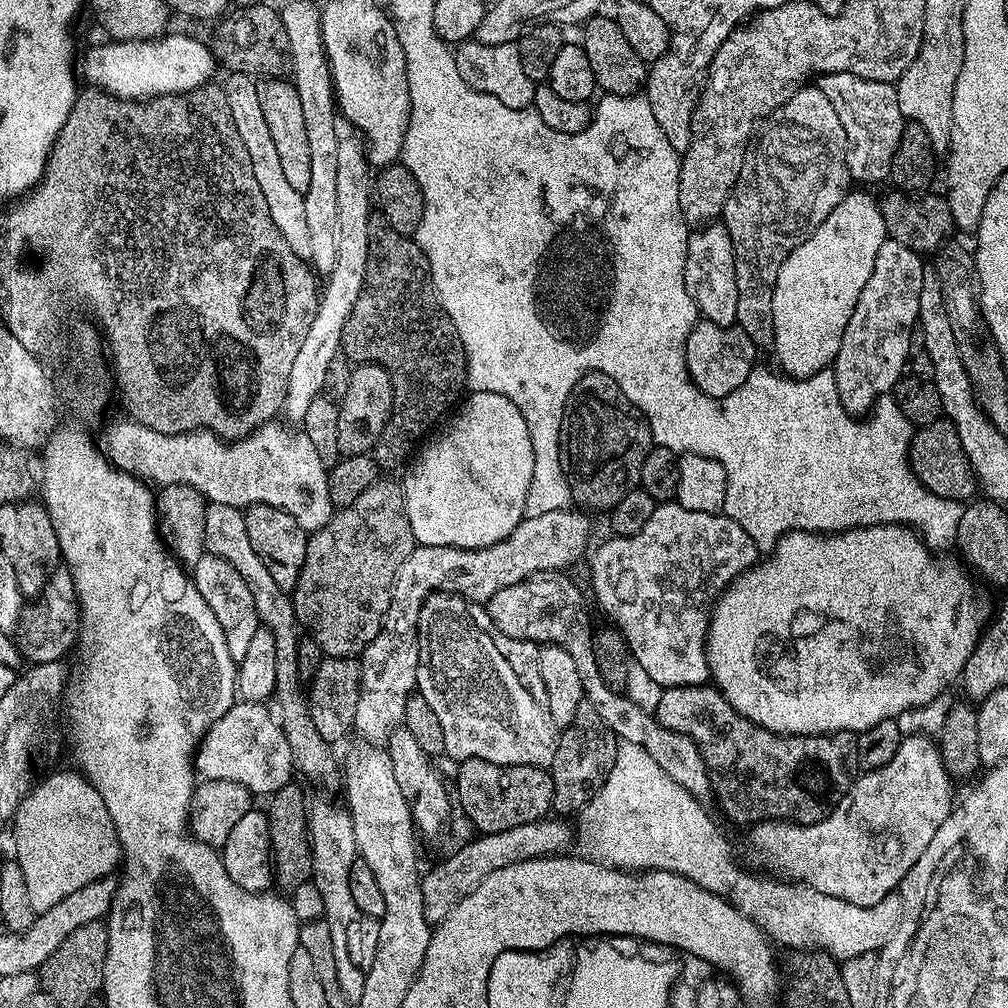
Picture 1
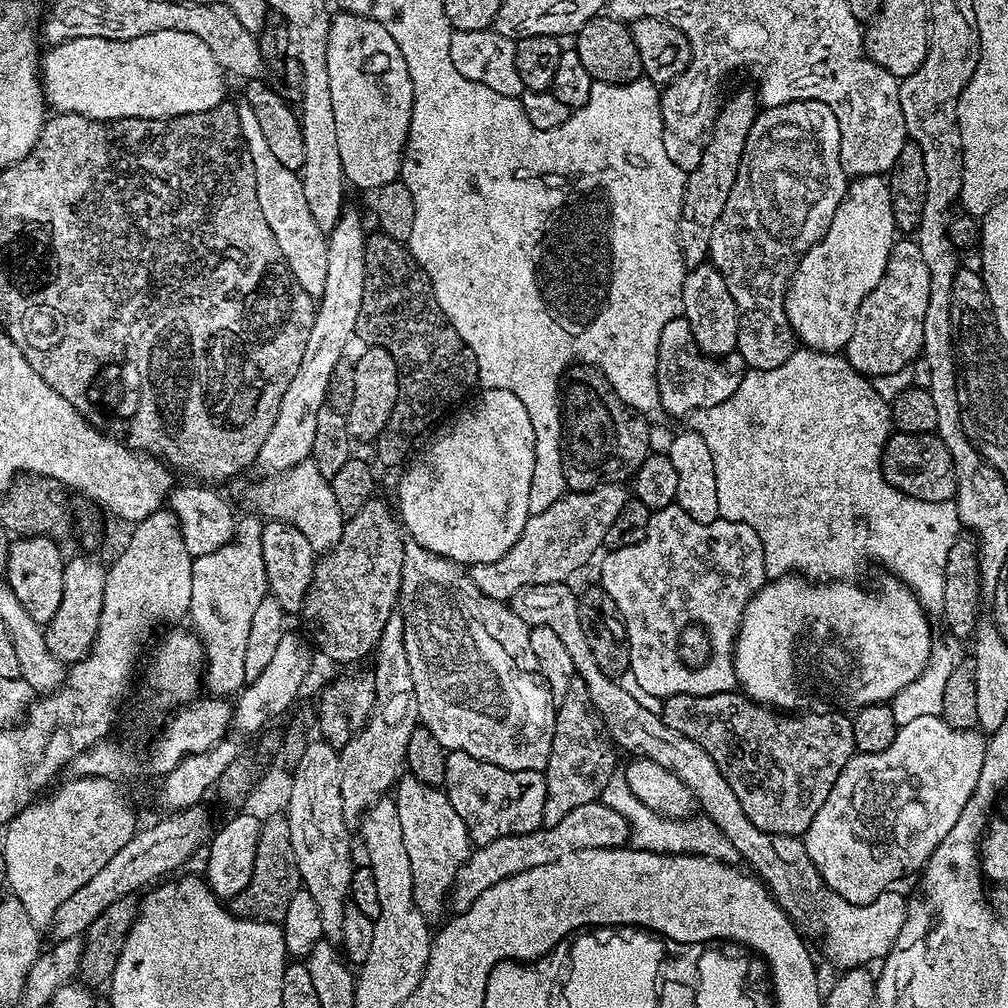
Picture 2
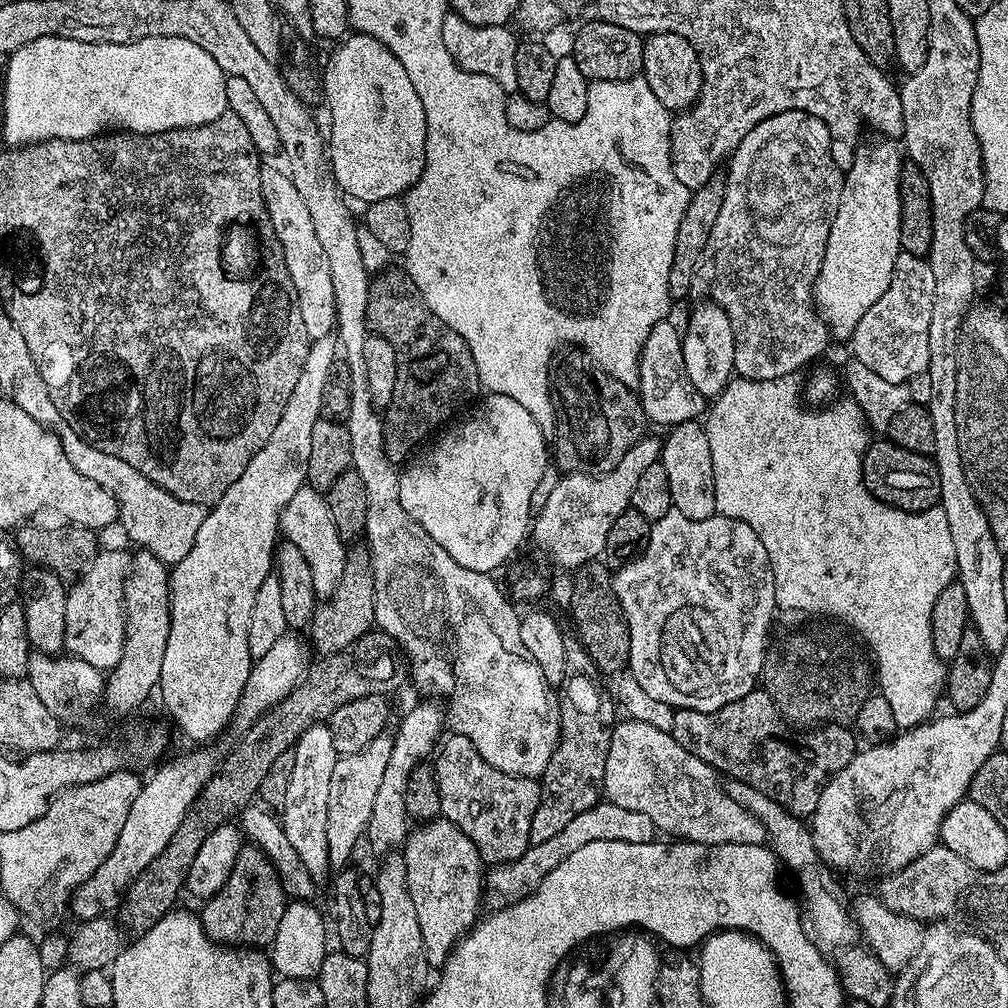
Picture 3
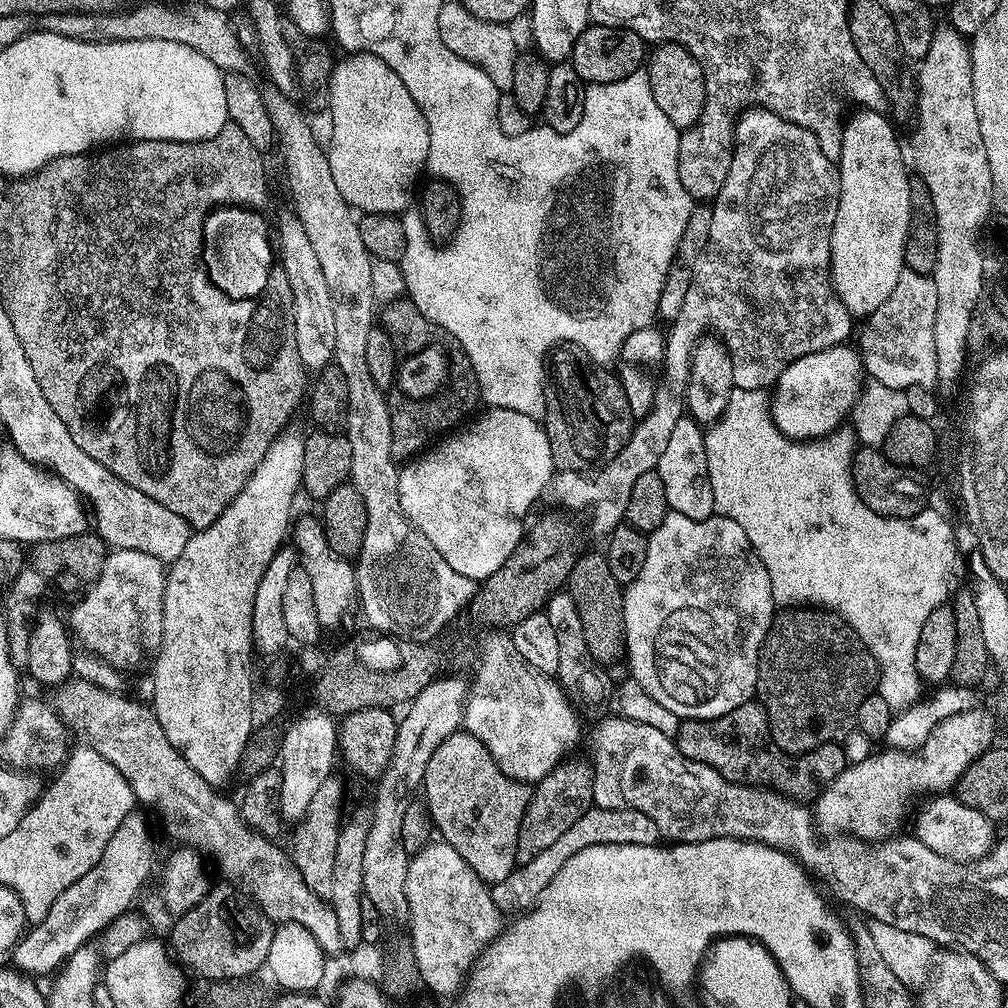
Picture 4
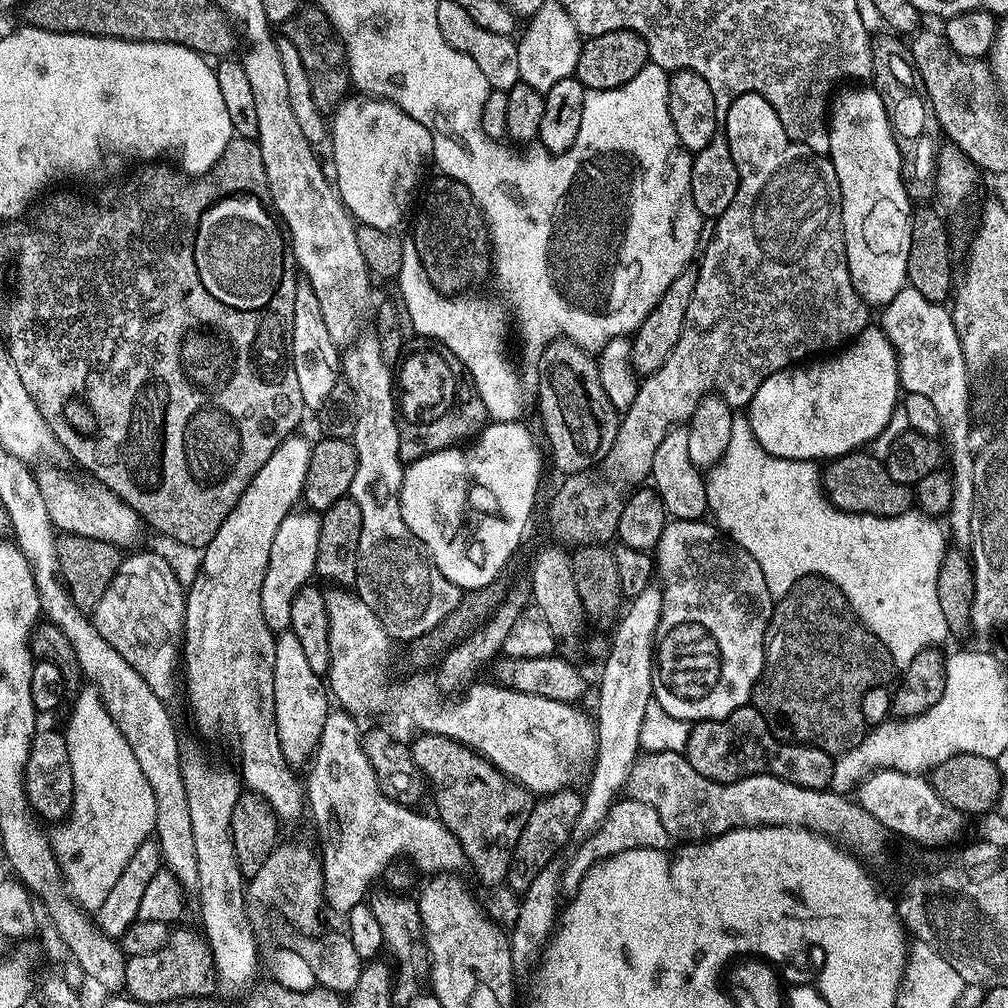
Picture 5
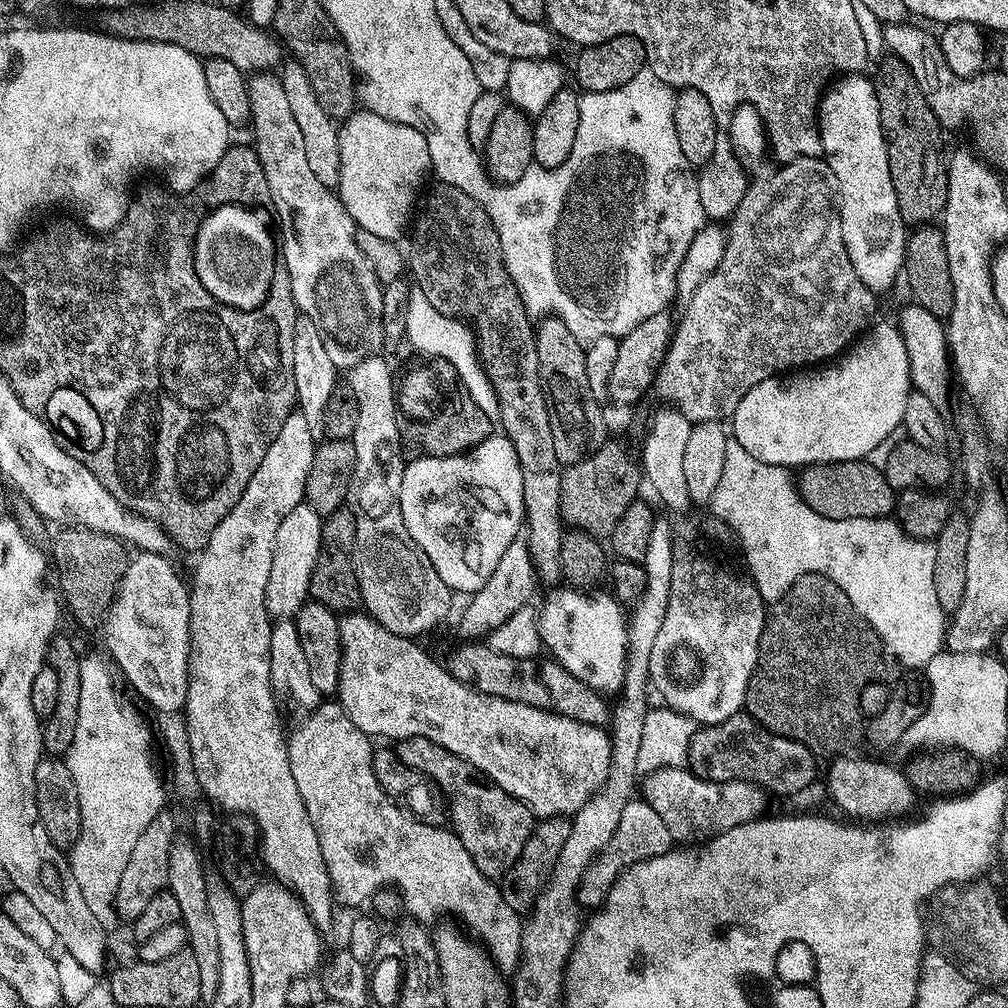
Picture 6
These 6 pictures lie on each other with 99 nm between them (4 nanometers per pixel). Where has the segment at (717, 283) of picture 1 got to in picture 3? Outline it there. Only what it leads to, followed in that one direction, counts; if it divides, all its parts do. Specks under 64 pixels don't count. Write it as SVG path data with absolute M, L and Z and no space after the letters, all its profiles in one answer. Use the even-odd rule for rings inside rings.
M711 302L700 304L688 316L688 325L683 325L682 358L684 369L698 394L705 398L715 398L725 391L728 379L733 379L734 366L734 330L730 318L722 306Z

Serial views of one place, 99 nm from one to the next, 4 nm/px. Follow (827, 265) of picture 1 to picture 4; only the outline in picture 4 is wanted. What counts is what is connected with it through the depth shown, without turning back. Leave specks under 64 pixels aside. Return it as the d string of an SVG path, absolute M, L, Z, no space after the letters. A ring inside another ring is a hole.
M880 110L853 112L856 113L853 116L851 113L843 121L844 133L838 161L840 201L838 218L834 218L832 231L832 284L836 287L836 296L853 317L867 318L871 312L878 310L878 306L882 306L882 302L886 302L886 298L890 298L898 282L898 274L902 274L905 267L904 247L912 217L908 185L910 172L906 167L905 153L904 156L900 153L900 144L896 141L897 129L893 121Z

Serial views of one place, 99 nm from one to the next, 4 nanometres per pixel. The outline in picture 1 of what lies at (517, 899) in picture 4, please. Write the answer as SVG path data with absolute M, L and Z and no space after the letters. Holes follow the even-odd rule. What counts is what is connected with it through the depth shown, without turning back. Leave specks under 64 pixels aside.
M545 818L535 820L533 824L514 826L510 830L477 835L475 837L477 840L462 845L453 856L446 857L429 872L427 869L423 873L420 889L422 910L428 925L435 926L442 923L450 914L450 910L454 910L454 906L458 906L458 902L462 902L462 898L466 898L466 894L470 894L474 886L478 886L478 882L486 878L486 874L494 874L494 870L502 870L502 866L510 866L514 862L538 860L541 856L563 853L567 849L564 847L570 842L573 843L574 828L571 823L563 824L560 820L563 819Z

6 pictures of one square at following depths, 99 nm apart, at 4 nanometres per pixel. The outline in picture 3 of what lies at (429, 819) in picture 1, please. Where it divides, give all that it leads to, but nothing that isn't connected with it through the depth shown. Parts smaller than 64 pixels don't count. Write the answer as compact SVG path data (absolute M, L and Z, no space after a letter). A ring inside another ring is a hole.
M443 818L413 827L402 845L402 855L410 902L414 902L418 927L422 930L424 953L429 965L443 965L445 958L481 915L486 872L480 855L474 842L470 842L462 830Z

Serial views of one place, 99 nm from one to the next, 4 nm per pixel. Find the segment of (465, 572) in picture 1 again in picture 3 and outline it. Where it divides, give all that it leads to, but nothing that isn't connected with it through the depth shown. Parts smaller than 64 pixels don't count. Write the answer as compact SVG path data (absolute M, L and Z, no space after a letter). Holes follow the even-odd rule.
M646 434L634 447L622 454L622 462L609 472L569 472L557 479L546 506L538 510L538 515L530 524L530 540L544 556L549 556L560 568L575 570L586 562L597 559L606 546L606 534L618 514L626 511L632 502L634 485L649 466L654 466L660 458L661 437Z

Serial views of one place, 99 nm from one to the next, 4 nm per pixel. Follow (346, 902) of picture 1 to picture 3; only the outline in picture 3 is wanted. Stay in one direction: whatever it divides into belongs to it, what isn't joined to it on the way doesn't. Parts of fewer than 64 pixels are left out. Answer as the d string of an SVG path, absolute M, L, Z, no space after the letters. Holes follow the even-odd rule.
M321 722L310 726L296 740L293 747L294 770L290 773L286 794L282 803L282 823L290 846L294 846L302 866L317 882L327 881L328 855L327 846L327 799L329 797L330 774L333 773L338 753L334 750L334 738L330 738L327 723Z

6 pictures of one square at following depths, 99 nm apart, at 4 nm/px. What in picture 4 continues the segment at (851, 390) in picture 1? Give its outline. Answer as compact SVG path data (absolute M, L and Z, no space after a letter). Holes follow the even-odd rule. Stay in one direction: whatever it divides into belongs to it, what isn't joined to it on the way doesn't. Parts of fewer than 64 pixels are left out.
M905 268L890 298L863 321L864 333L858 350L864 357L864 368L873 381L899 389L922 386L935 389L940 380L940 363L934 346L934 324L938 314L938 290L931 276Z

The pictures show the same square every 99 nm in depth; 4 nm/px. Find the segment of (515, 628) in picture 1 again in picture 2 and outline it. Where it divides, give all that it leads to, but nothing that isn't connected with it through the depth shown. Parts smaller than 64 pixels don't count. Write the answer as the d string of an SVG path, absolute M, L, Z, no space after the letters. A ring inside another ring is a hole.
M561 582L559 584L531 584L520 588L512 595L511 610L514 614L518 614L518 618L522 618L522 622L528 624L529 629L550 626L550 630L554 630L554 634L558 634L558 639L566 645L566 651L570 654L570 662L574 662L576 675L582 678L582 682L586 682L586 690L590 690L590 698L594 701L598 714L602 714L602 722L612 735L612 743L616 745L617 749L624 751L625 748L626 751L633 752L631 754L633 757L658 762L658 766L662 766L662 770L670 770L670 774L678 777L692 792L693 801L704 810L703 815L712 820L714 826L718 826L718 830L722 830L722 834L726 834L726 838L730 838L730 846L734 846L734 850L738 850L741 861L745 865L748 863L747 867L763 881L772 897L776 899L776 903L788 915L789 921L801 922L800 920L806 919L808 911L812 908L812 895L815 894L816 887L818 889L821 887L822 881L814 862L810 862L810 854L806 854L803 839L798 836L770 834L766 830L758 830L758 826L754 826L754 822L750 822L750 818L746 818L746 810L742 810L738 797L734 795L734 790L730 790L730 782L726 782L726 778L722 778L722 770L718 770L718 766L714 766L714 758L710 758L710 754L706 754L706 750L702 750L702 746L698 746L698 742L678 734L678 730L670 730L670 726L666 726L660 712L651 712L644 708L638 699L623 689L620 682L611 680L606 674L602 674L602 669L598 667L598 662L594 662L594 653L591 652L590 646L586 642L586 633L582 631L582 622L578 618L577 593L575 591L572 593L567 588L568 586L567 583Z

